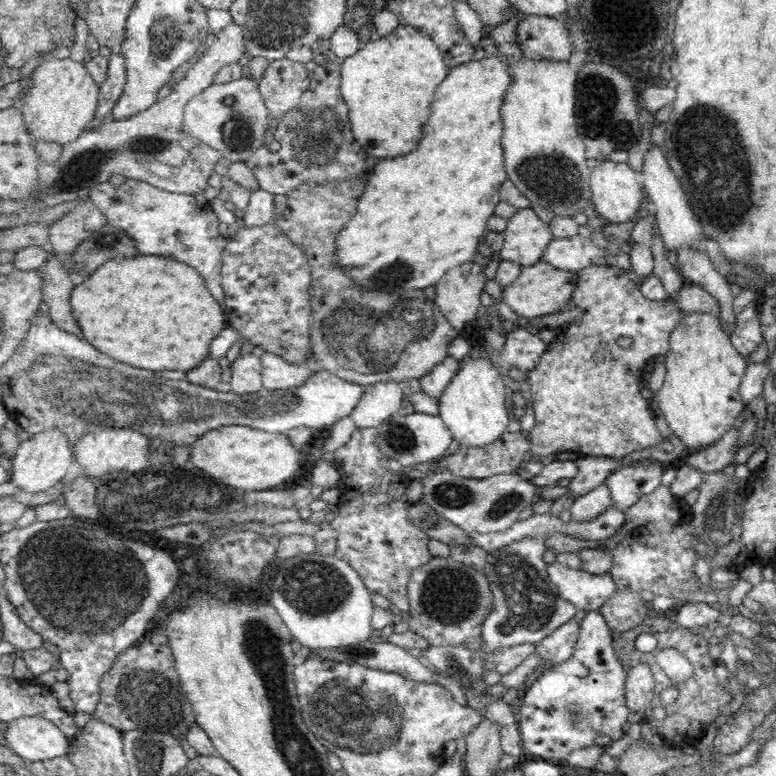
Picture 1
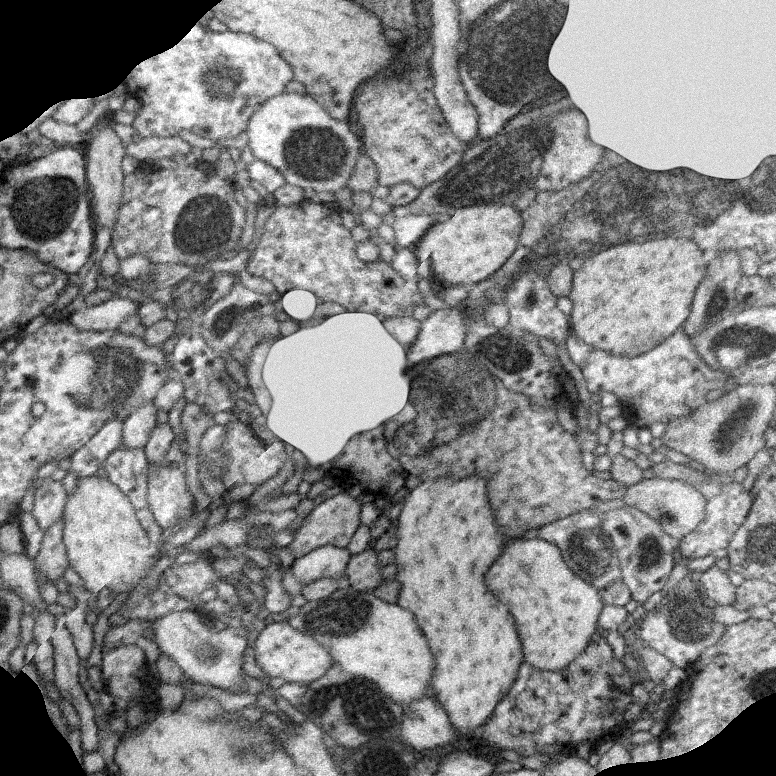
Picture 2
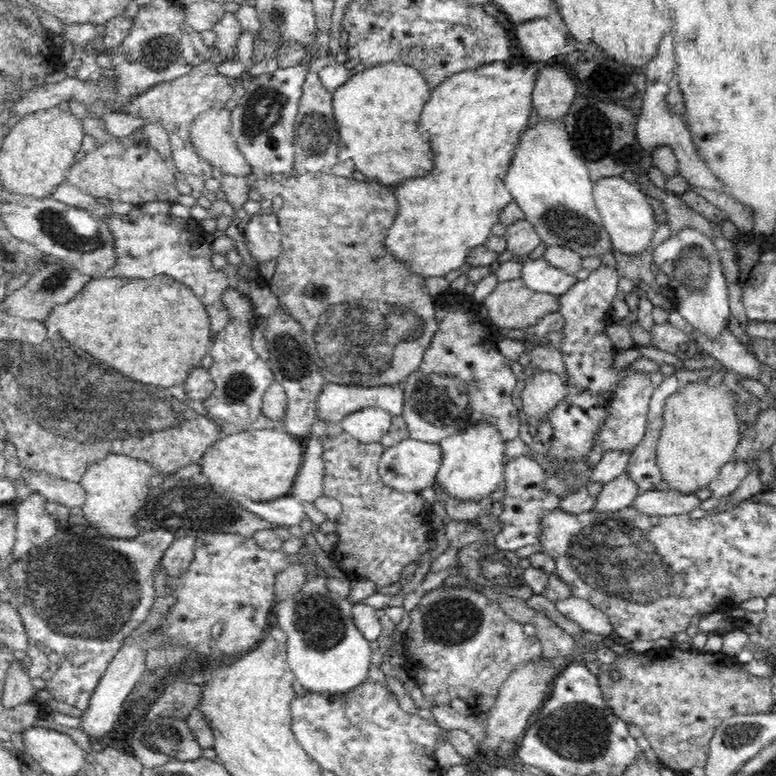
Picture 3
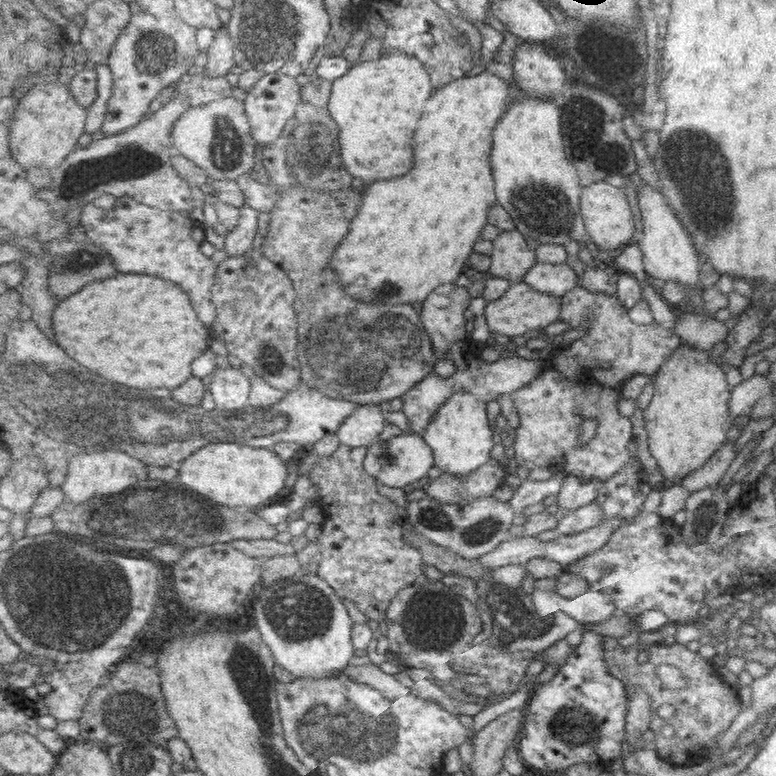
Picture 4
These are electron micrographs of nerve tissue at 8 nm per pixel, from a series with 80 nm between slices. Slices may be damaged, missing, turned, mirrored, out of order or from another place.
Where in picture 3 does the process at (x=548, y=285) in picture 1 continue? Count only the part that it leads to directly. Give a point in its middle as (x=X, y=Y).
(x=514, y=305)

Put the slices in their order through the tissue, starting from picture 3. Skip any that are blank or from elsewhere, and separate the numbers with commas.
3, 2, 4, 1

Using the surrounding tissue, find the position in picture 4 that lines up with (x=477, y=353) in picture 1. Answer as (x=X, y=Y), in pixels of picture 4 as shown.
(x=463, y=374)

